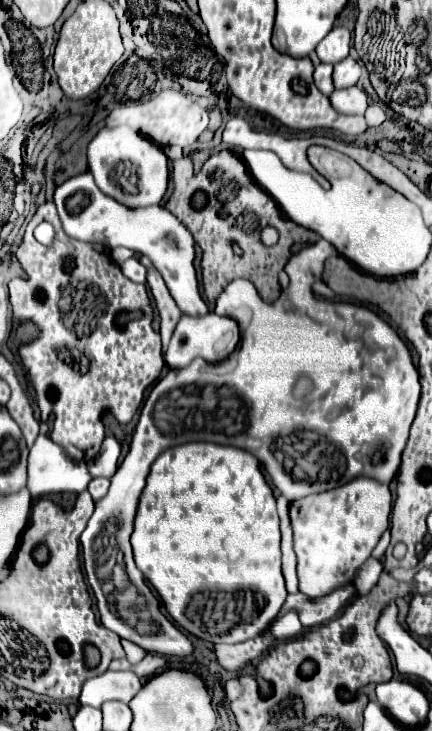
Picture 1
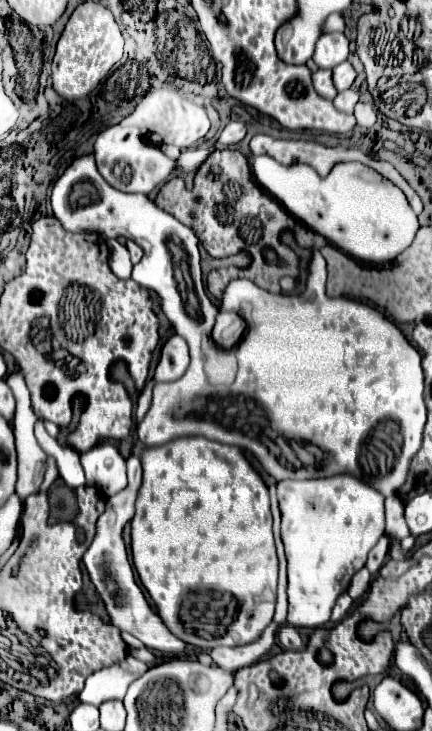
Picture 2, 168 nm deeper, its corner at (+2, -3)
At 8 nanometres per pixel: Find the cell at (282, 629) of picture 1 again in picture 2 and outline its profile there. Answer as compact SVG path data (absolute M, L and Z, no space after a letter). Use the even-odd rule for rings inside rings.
M350 474L308 480L276 482L280 502L280 536L288 558L288 624L296 628L318 628L330 620L336 598L346 592L352 576L366 564L368 552L384 534L384 496Z

